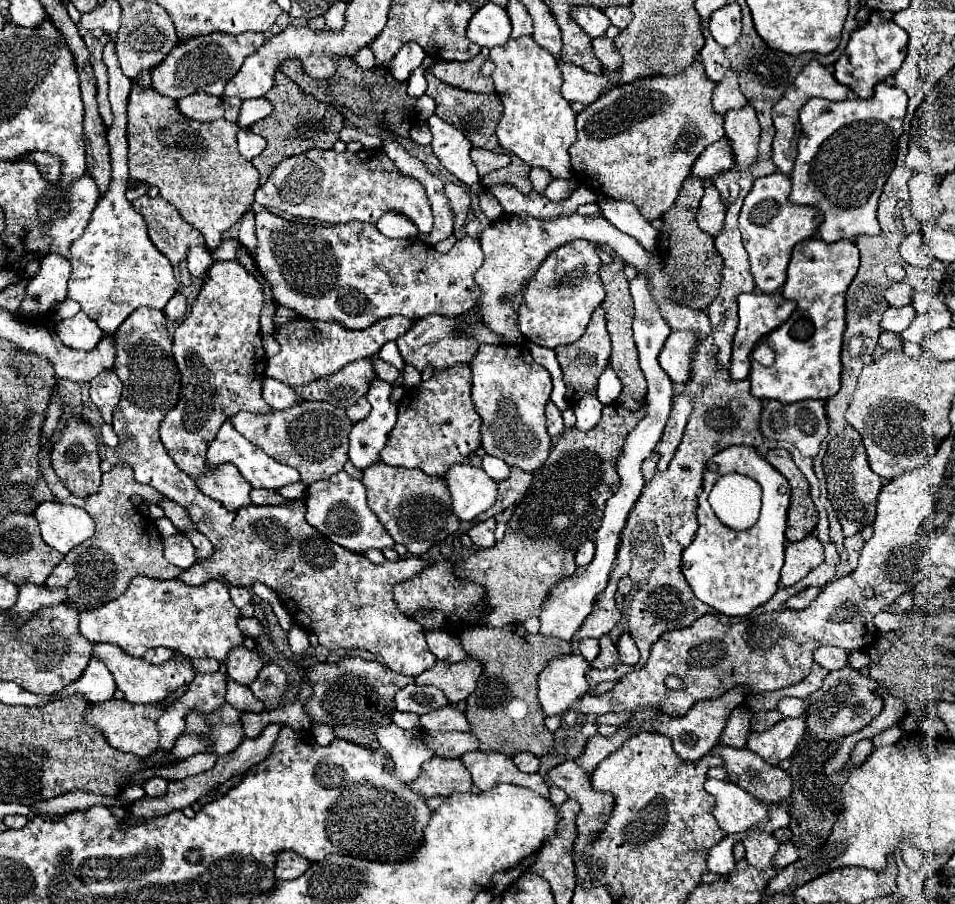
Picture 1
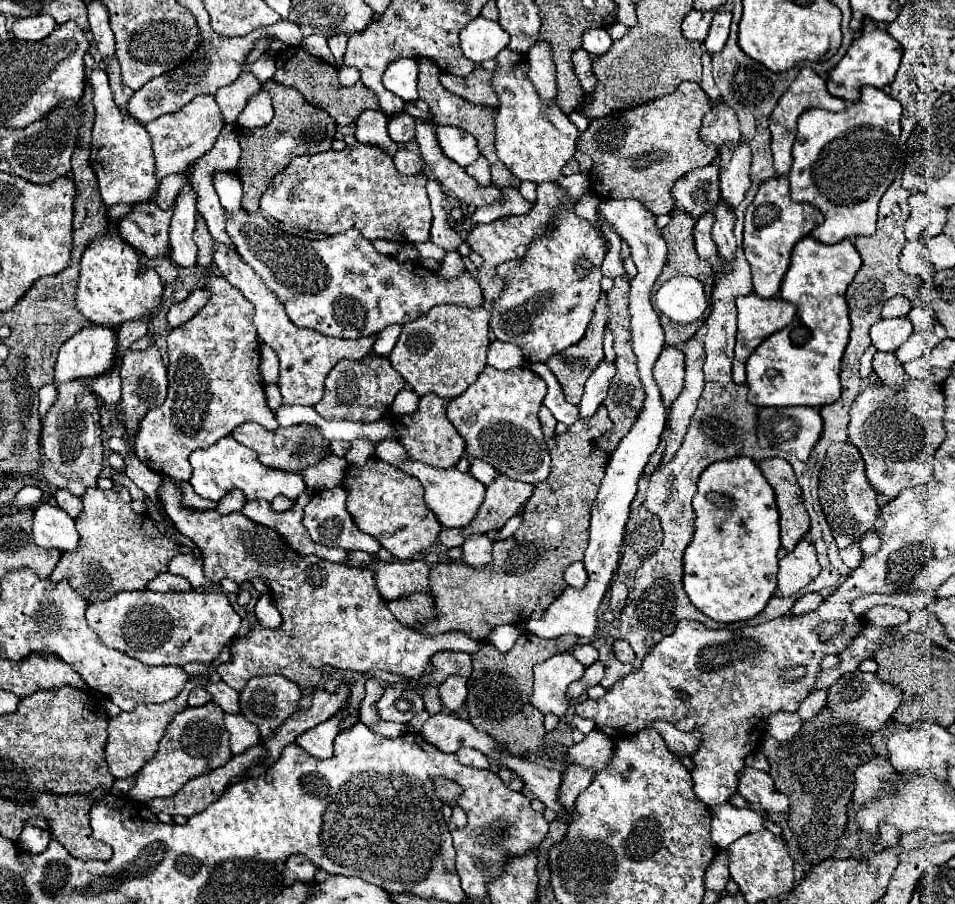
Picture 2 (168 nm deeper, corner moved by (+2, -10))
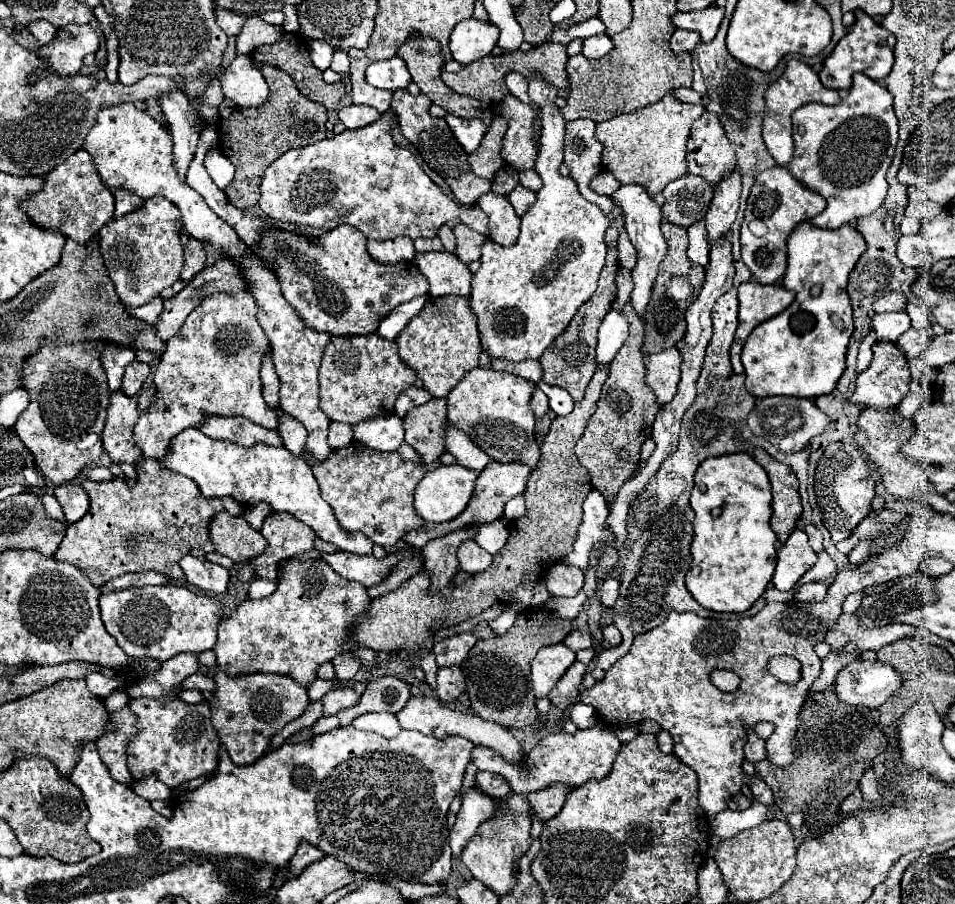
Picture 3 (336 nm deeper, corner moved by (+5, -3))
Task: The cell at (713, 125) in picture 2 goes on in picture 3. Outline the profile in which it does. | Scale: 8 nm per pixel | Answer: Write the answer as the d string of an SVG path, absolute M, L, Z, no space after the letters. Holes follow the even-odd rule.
M705 111L691 125L687 141L687 173L701 175L713 187L735 169L735 149L727 141L715 113Z

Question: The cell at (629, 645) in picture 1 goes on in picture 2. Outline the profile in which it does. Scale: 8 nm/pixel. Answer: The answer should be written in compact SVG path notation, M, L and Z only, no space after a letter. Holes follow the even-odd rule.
M616 640L614 642L614 654L620 662L624 664L632 664L634 662L634 652L632 652L632 646L626 642L626 640Z

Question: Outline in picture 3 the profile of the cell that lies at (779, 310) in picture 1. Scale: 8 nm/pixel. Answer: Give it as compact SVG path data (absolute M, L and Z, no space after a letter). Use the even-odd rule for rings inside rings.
M755 279L739 285L739 327L731 345L731 365L735 373L743 373L741 349L749 333L763 321L785 311L795 299L795 293L781 285L763 285Z

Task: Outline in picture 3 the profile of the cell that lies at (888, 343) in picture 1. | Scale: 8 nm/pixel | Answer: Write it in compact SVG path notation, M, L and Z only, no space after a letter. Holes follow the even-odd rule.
M877 341L877 343L873 345L873 361L871 361L871 365L857 377L857 381L855 381L855 391L853 391L851 399L849 399L849 403L859 405L859 407L863 407L863 409L873 407L873 409L879 409L879 411L897 407L897 405L901 403L901 399L909 393L909 381L911 381L911 375L909 375L909 369L907 369L907 359L905 359L905 355L897 349L895 343Z

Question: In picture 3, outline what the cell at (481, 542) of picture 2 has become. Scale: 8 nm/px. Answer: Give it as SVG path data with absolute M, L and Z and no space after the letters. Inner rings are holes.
M465 541L461 547L459 547L459 565L463 571L475 575L475 573L481 573L485 571L491 561L493 561L493 555L487 553L485 549L481 549L475 541Z

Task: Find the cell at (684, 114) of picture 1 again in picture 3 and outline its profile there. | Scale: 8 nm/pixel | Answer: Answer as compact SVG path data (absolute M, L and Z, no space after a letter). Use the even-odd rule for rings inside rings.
M667 93L653 105L597 123L597 139L605 145L603 169L609 169L623 185L643 185L651 197L661 193L671 179L685 175L685 143L689 139L691 123L703 111L705 107L685 105Z

